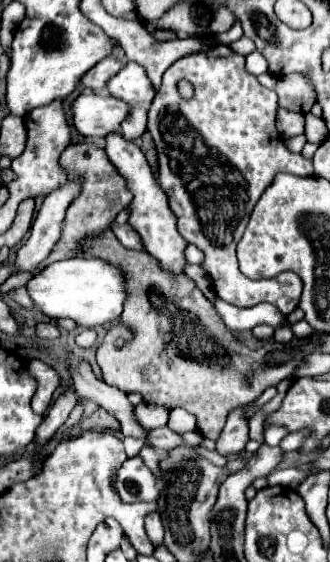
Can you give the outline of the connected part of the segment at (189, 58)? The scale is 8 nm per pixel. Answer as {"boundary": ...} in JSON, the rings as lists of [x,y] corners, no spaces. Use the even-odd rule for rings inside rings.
{"boundary":[[[214,45],[206,51],[180,57],[166,69],[166,75],[162,77],[162,85],[148,111],[148,131],[158,151],[158,171],[154,177],[158,185],[164,189],[164,193],[168,195],[168,205],[176,215],[180,235],[188,243],[194,243],[204,253],[200,265],[210,275],[216,295],[236,307],[254,307],[258,303],[272,303],[280,309],[280,313],[290,315],[300,303],[300,293],[302,293],[300,277],[292,271],[286,271],[276,275],[274,279],[254,281],[242,275],[236,259],[236,245],[242,239],[250,213],[256,201],[260,199],[260,195],[264,193],[264,189],[274,179],[274,175],[278,171],[286,171],[302,177],[314,175],[310,159],[304,159],[300,153],[290,153],[284,147],[284,141],[280,139],[274,127],[276,109],[278,109],[276,93],[262,87],[256,81],[256,77],[244,69],[244,57],[234,53],[226,45]],[[178,79],[188,79],[194,85],[196,89],[194,99],[184,101],[178,97],[176,91]]]}

